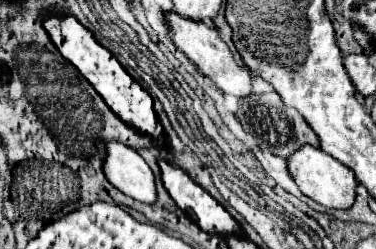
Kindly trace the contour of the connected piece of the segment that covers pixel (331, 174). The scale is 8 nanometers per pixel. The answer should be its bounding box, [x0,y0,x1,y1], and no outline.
[288,145,356,209]

